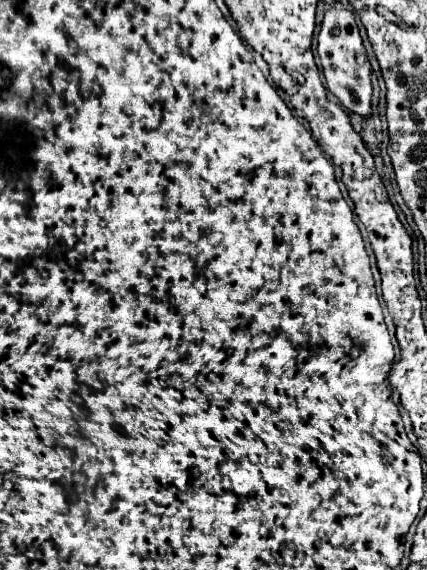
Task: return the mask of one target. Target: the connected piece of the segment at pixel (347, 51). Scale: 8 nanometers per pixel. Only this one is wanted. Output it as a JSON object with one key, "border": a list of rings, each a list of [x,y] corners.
{"border":[[[331,8],[325,12],[319,32],[319,58],[329,90],[341,100],[341,104],[355,114],[369,116],[371,112],[371,66],[359,36],[355,16],[343,8]]]}

